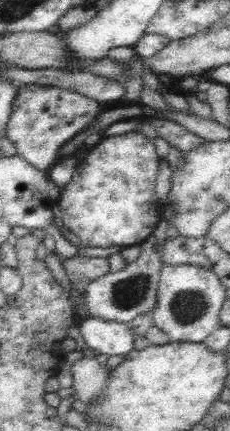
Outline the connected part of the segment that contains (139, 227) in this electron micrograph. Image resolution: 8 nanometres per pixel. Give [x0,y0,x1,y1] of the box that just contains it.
[56,131,166,247]

